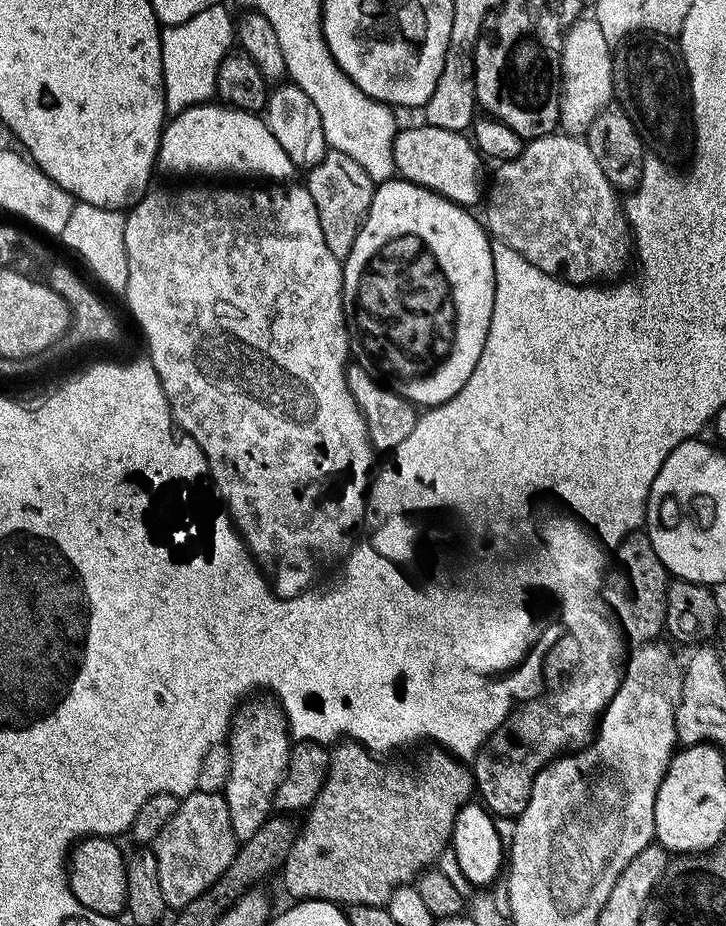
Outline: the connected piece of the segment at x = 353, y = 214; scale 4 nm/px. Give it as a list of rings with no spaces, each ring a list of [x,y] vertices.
[[[329,150],[313,168],[307,169],[308,184],[306,191],[314,198],[314,206],[318,210],[318,222],[322,222],[322,238],[326,238],[326,247],[334,258],[344,261],[354,246],[354,238],[360,225],[364,223],[364,214],[368,211],[374,185],[372,179],[350,158],[350,154],[342,154]]]

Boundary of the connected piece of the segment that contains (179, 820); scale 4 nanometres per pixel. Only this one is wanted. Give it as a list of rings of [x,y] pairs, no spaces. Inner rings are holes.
[[[197,790],[191,792],[189,796],[183,797],[183,799],[181,799],[177,804],[180,805],[177,806],[176,813],[174,813],[173,816],[170,817],[169,820],[161,826],[160,833],[158,833],[156,836],[156,841],[151,841],[150,844],[153,854],[158,858],[158,879],[160,879],[160,881],[162,882],[162,898],[166,898],[169,909],[172,910],[179,910],[185,908],[186,906],[190,906],[191,904],[197,903],[197,901],[199,901],[201,897],[203,897],[200,896],[203,894],[203,892],[211,893],[213,889],[215,889],[218,881],[222,878],[222,874],[230,866],[230,862],[234,862],[234,858],[236,857],[236,850],[238,847],[236,835],[234,834],[234,830],[230,826],[230,810],[226,806],[224,797],[220,792],[204,793]]]

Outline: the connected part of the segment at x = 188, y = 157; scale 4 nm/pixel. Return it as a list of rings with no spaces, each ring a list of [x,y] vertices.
[[[219,102],[195,104],[184,112],[175,113],[165,123],[164,132],[160,136],[158,164],[168,172],[233,172],[236,178],[260,178],[256,176],[264,175],[272,180],[288,180],[294,173],[290,158],[286,158],[286,150],[282,150],[278,138],[270,134],[267,119],[257,113],[229,108]]]

